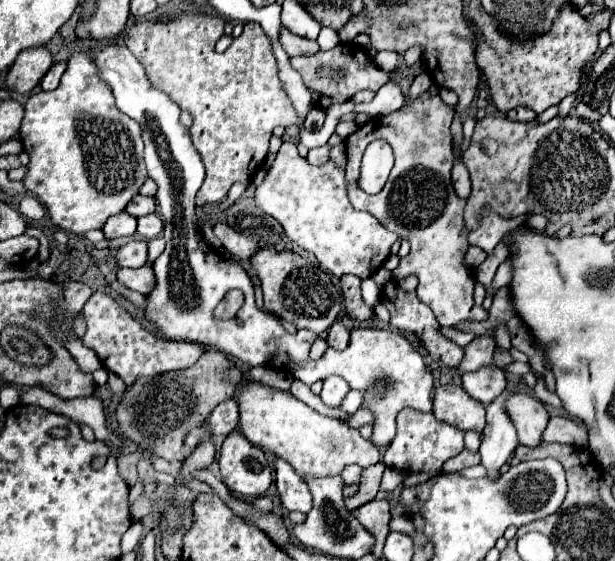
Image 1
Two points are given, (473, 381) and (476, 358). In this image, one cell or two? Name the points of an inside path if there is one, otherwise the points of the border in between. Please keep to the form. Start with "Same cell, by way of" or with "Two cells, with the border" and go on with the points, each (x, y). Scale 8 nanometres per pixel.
Two cells, with the border (461, 377), (465, 373), (477, 372), (485, 367), (496, 367)

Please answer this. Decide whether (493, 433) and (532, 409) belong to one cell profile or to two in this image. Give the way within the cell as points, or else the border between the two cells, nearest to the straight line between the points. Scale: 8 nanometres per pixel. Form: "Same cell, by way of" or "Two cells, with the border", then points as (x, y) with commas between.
Two cells, with the border (517, 391), (515, 394), (512, 394), (508, 398), (507, 411), (508, 416), (511, 416), (512, 422), (516, 425), (519, 445)

